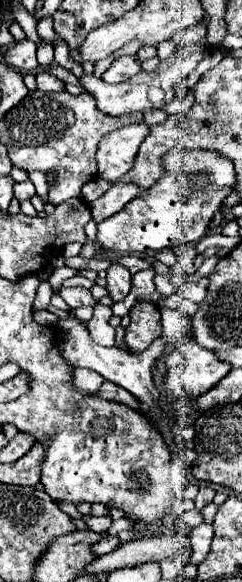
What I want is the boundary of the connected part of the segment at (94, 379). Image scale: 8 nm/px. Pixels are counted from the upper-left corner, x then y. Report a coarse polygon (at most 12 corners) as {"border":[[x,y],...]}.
{"border":[[75,369],[73,383],[99,391],[103,377],[91,369]]}

